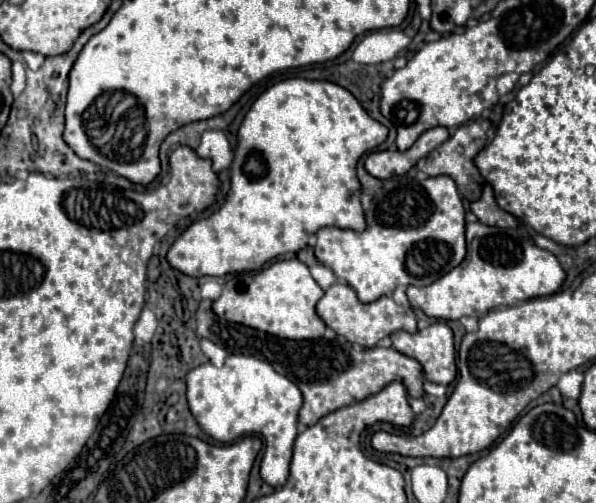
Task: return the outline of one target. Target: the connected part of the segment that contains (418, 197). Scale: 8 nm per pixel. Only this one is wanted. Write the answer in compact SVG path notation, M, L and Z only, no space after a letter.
M412 168L404 176L396 176L382 182L382 190L372 198L372 204L366 208L368 228L362 232L344 232L336 228L320 228L316 232L314 256L328 266L340 282L346 282L354 288L360 302L374 302L380 296L390 296L396 286L428 286L448 274L454 266L466 256L464 242L464 206L456 184L450 176L426 176Z

